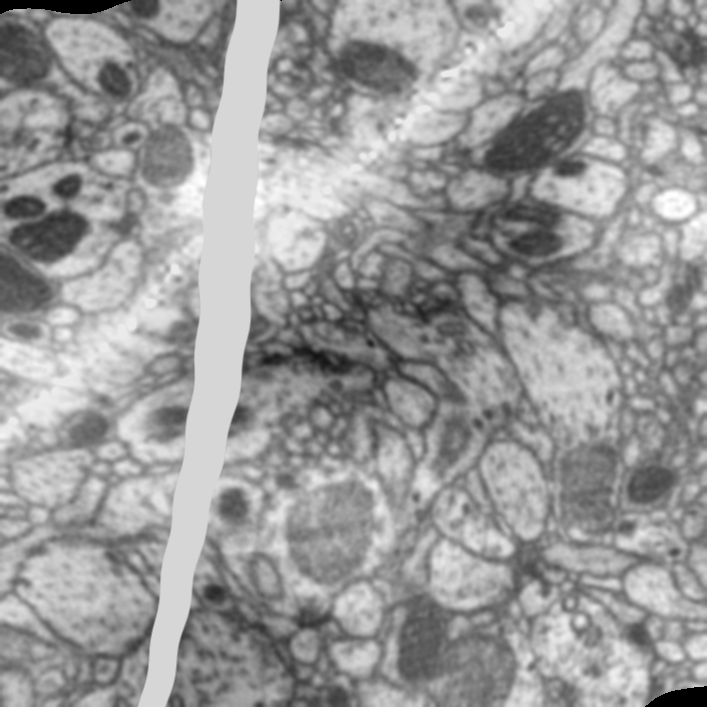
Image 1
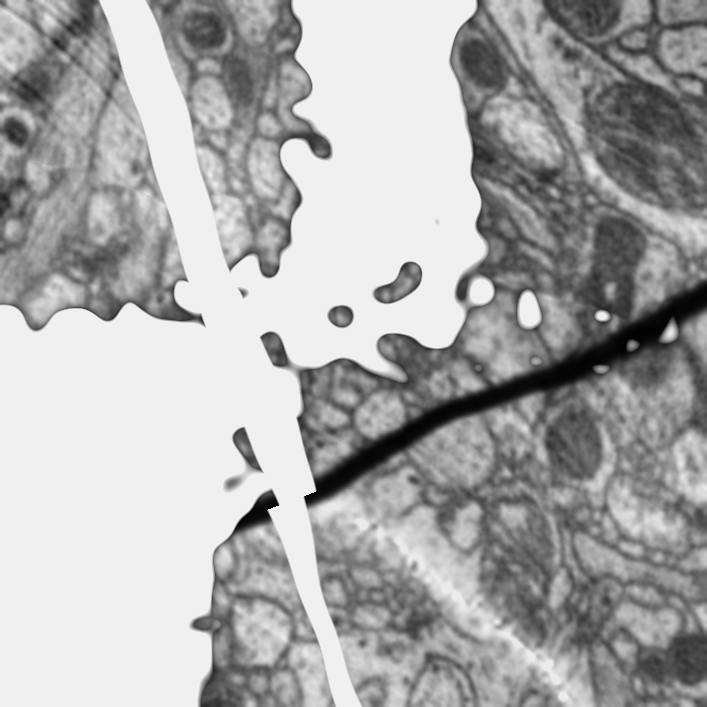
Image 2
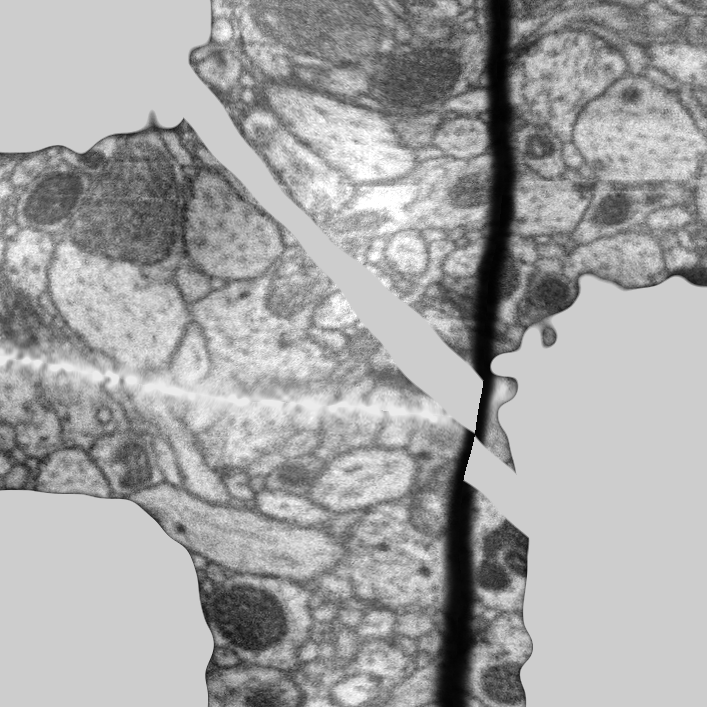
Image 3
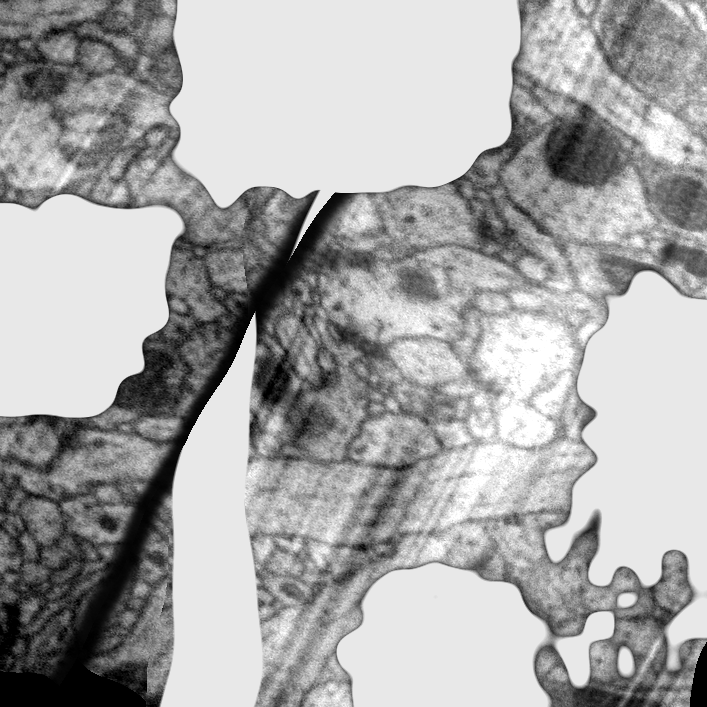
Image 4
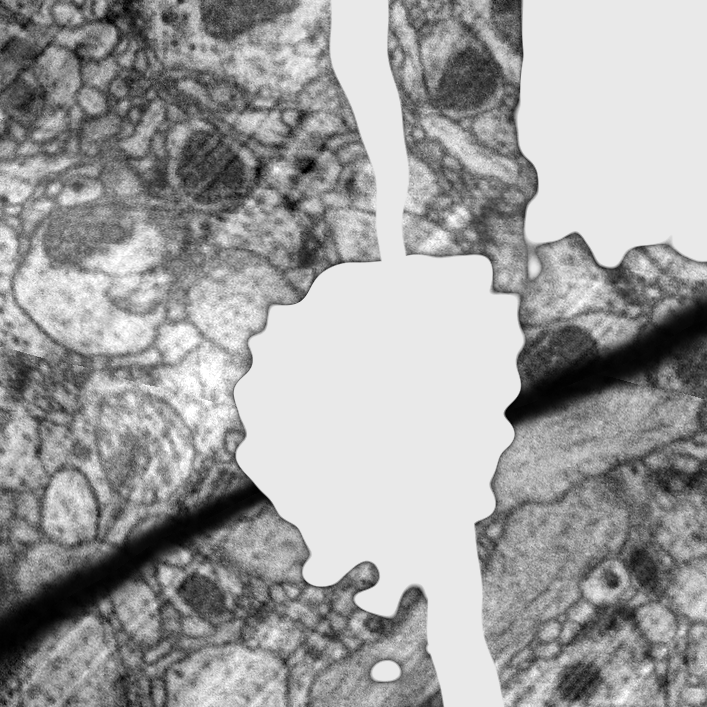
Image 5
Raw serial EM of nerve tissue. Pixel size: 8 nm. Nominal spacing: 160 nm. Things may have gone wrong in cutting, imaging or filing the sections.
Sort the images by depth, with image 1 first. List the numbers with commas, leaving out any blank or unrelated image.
1, 3, 2, 5, 4

